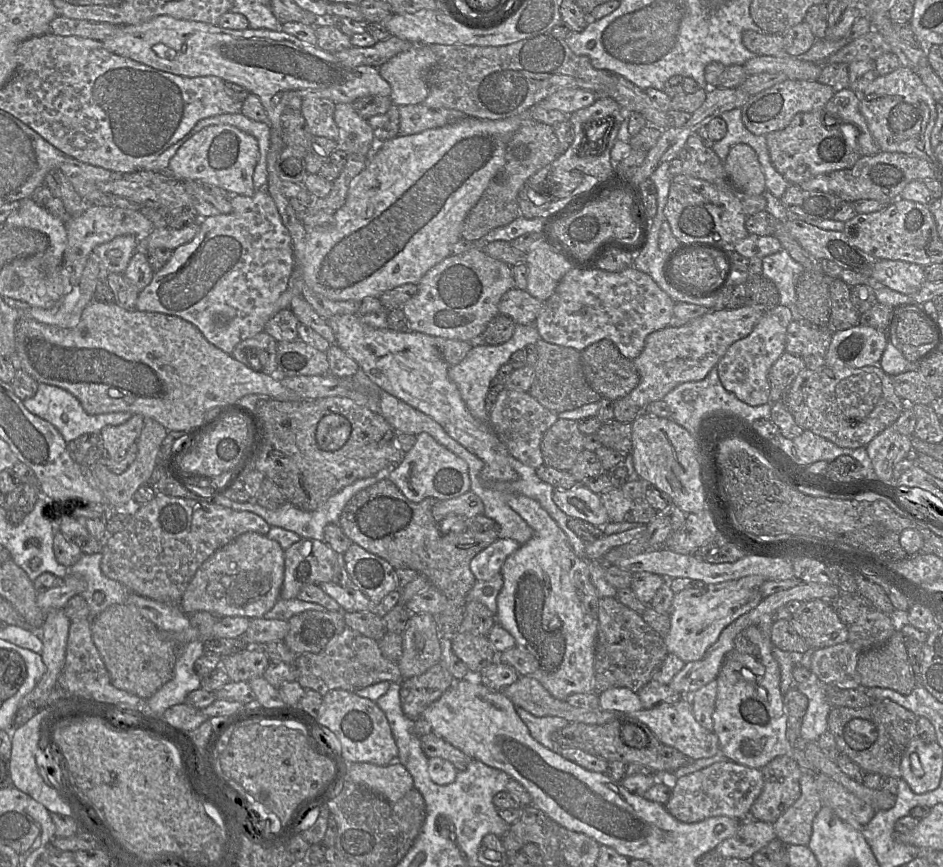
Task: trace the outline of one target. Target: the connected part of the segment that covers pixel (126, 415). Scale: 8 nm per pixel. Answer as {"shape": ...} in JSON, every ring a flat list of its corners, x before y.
{"shape":[[39,383,36,394,31,398,23,400,23,403,31,413,47,420,55,426,67,443,86,433,100,433,106,426,123,424,133,415,130,412,112,412,97,415,88,414,73,394,58,386,45,383]]}

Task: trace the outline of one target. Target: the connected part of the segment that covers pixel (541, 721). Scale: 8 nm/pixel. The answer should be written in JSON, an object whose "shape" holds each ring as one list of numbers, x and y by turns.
{"shape":[[515,706,515,710,536,741,551,751,559,752,559,748,562,747,552,740,552,735,570,722,556,716,536,717,517,706]]}

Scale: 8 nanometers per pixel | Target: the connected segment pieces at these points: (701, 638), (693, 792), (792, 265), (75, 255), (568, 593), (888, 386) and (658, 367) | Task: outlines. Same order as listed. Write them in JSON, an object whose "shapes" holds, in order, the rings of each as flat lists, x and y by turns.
{"shapes":[[[749,575,727,582,687,588,676,593,669,613,670,629,662,638,668,653,675,654,685,663,702,659,716,643,723,629,759,605,763,599,761,585,765,581,763,576]],[[731,760,717,762,678,778,665,808,673,817,684,823,696,823,715,816,747,820,750,819,751,806,760,795,763,785,760,769]],[[783,248,762,258,762,275,771,280,778,289,779,304,794,311,796,284,803,270,803,266,795,261]],[[86,206,85,210,75,216,69,216,65,221,67,231,66,259,73,262,73,267,86,263,93,250,100,244,107,243,118,236,133,235,138,239,149,236,156,228,142,213,118,207]],[[511,494,506,495,506,503,533,529,533,536,530,540,521,545,514,553,512,553,502,564,500,574,502,576,503,585,496,599,496,624,502,626,513,636,516,642,515,647,518,647,523,652,531,655,534,660,534,672,529,676,532,676,539,681,553,697,566,701,566,698,571,694,594,693,594,663,598,634,598,602,600,598,597,595,596,589,590,579,589,562,587,560,580,559,573,552,565,533,560,529,547,511,542,508,539,502,524,495]],[[824,360,824,366,821,368,815,369,804,369,801,371,789,388,786,390,784,394,784,403,787,406,788,410,792,414,796,424,801,427,803,430,809,430,814,434,821,436,835,445,842,447,842,448,851,448,856,449,860,447,865,447,884,429,893,425,899,416,901,415,902,411,908,405,901,399,895,392,894,386,892,384,891,376,887,375,879,365,871,365,862,368,832,368,830,366,826,366]],[[761,305,708,311,683,326,668,326,650,333,642,353,633,360,640,377,639,384,623,399,643,411,649,403,663,400,678,385,703,380,734,342,752,332,765,311]]]}

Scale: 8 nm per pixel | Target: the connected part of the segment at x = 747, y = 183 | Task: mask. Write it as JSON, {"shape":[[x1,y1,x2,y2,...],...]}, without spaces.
{"shape":[[735,144,724,161,724,169,737,191,747,196,756,196,766,190,762,167,751,146]]}

